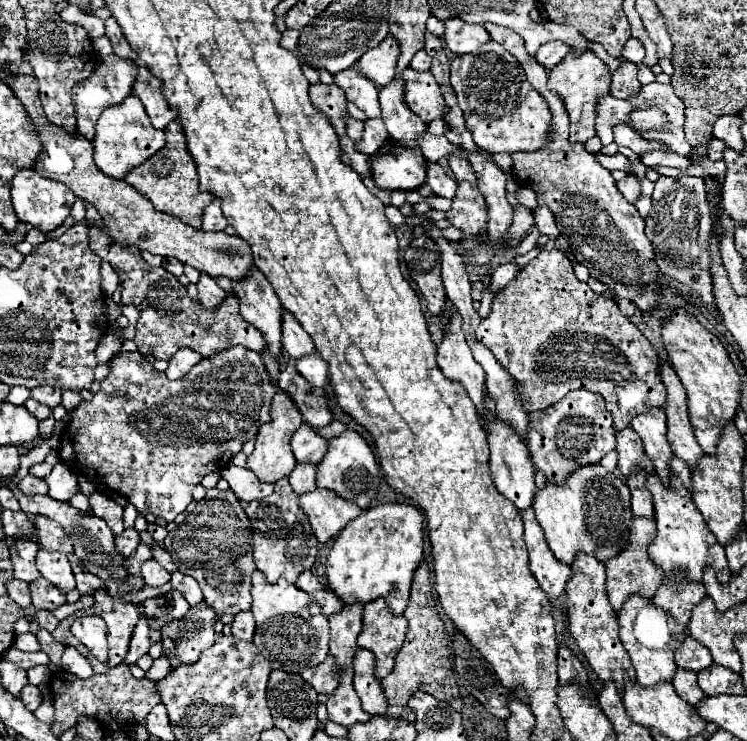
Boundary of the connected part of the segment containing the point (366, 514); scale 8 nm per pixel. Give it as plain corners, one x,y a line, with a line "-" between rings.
384,503
372,509
364,509
360,517
350,521
336,537
328,559
326,577
328,587
342,599
342,603
370,603
384,599
392,613
402,615
408,597
410,583
416,567
422,561
424,549
424,515
412,505

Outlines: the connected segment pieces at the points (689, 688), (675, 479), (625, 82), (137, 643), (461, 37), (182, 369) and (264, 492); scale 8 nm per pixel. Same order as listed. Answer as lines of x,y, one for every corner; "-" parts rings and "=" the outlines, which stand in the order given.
678,669
676,677
672,679
672,685
676,689
676,693
686,699
690,705
696,705
700,699
704,699
704,691
698,687
696,681
696,673
686,671
686,669
=
670,471
670,483
662,485
658,475
650,473
650,475
646,475
646,487
652,493
654,519
658,525
656,537
648,545
648,553
650,553
652,561
656,565
660,565
668,577
672,577
672,573
676,573
676,569
684,567
692,581
702,581
702,569
712,567
716,571
716,577
720,579
720,583
728,583
730,569
728,569
728,561
724,555
724,545
720,545
716,541
716,537
712,535
712,531
708,529
704,517
700,515
700,511
696,509
696,505
692,501
690,491
682,485
680,477
=
622,61
620,69
612,75
612,87
610,93
616,99
628,99
634,97
640,91
640,81
636,77
638,73
638,65
634,65
632,61
=
138,605
140,611
142,611
142,617
134,629
134,635
132,635
132,641
130,641
130,649
128,649
128,655
124,657
124,665
134,665
142,655
148,653
150,649
150,629
148,629
148,623
146,623
146,617
144,617
144,609
142,605
=
456,17
444,21
444,41
446,47
456,55
476,53
480,45
490,41
488,31
482,25
470,25
=
180,349
170,361
168,361
168,369
166,369
166,375
170,379
182,379
202,357
192,351
192,349
=
230,463
220,475
228,481
230,489
236,493
236,497
242,503
250,503
254,499
264,499
274,493
274,485
256,481
256,475
252,471
248,471
246,467
236,467

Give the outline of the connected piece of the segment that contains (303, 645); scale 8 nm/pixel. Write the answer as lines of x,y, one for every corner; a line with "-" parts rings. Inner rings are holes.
252,573
252,611
258,629
276,629
276,633
292,633
292,647
296,647
296,667
298,673
306,667
320,665
328,655
328,641
330,629
328,619
320,613
320,607
308,593
300,591
296,585
280,579
276,585
270,585
264,573

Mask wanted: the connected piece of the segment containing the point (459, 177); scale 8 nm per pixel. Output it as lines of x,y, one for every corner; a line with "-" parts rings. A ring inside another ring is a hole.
448,155
448,165
456,177
456,181
468,181
476,187
476,177
474,177
474,171
472,167
468,165
468,161
460,155

